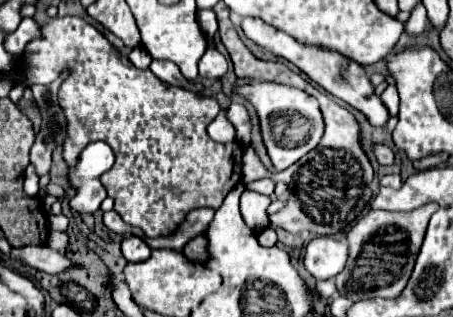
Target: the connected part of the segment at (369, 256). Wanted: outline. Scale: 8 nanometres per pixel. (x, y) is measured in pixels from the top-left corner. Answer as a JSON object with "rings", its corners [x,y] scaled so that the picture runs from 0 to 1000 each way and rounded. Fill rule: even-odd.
{"rings":[[[934,647],[916,666],[898,672],[863,672],[863,666],[815,666],[797,685],[766,735],[770,760],[770,817],[762,849],[740,874],[744,918],[775,950],[801,950],[823,937],[876,943],[916,842],[916,811],[925,804],[943,697],[960,647]]]}

